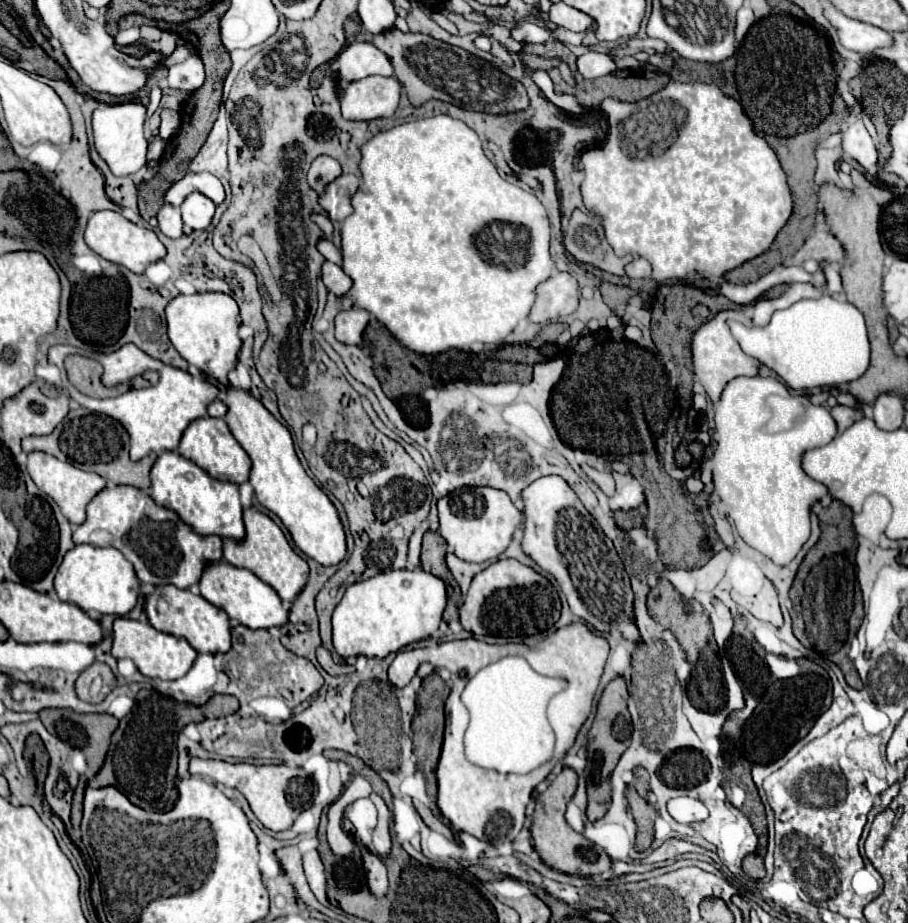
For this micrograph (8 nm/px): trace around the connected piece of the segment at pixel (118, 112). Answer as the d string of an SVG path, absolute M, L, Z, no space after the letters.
M138 102L126 104L100 104L92 116L92 132L94 146L98 154L106 160L114 176L128 176L146 166L146 150L148 142L144 138L144 118L146 108Z

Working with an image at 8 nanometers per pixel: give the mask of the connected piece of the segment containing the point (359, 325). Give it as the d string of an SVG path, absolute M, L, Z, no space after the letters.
M352 306L346 312L340 312L336 316L336 340L346 344L360 344L368 318L370 314L358 306Z

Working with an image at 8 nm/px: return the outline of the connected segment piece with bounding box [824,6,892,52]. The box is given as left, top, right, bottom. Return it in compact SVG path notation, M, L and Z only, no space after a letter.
M828 6L824 10L824 16L836 28L840 44L848 50L872 52L874 48L892 44L892 38L890 38L888 32L884 32L884 30L872 26L872 24L848 18L840 10L836 10L834 6Z

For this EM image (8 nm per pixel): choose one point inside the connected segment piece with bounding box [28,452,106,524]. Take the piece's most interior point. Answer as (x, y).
(72, 489)

